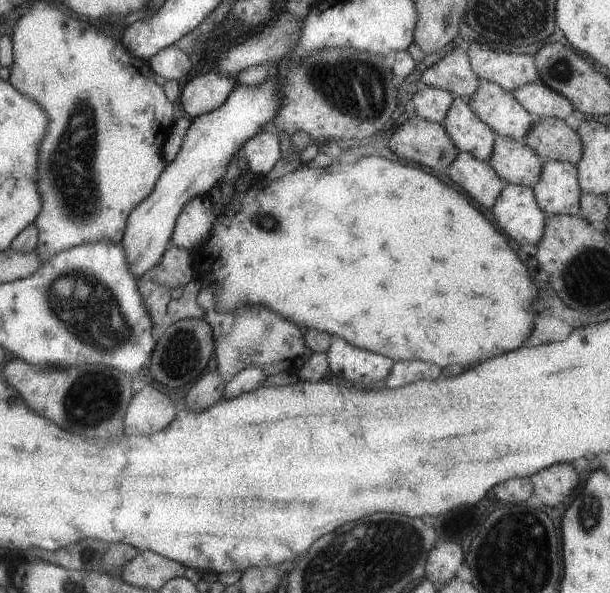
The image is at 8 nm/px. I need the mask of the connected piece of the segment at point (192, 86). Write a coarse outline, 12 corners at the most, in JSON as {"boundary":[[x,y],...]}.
{"boundary":[[208,72],[181,82],[190,119],[217,109],[232,79]]}

